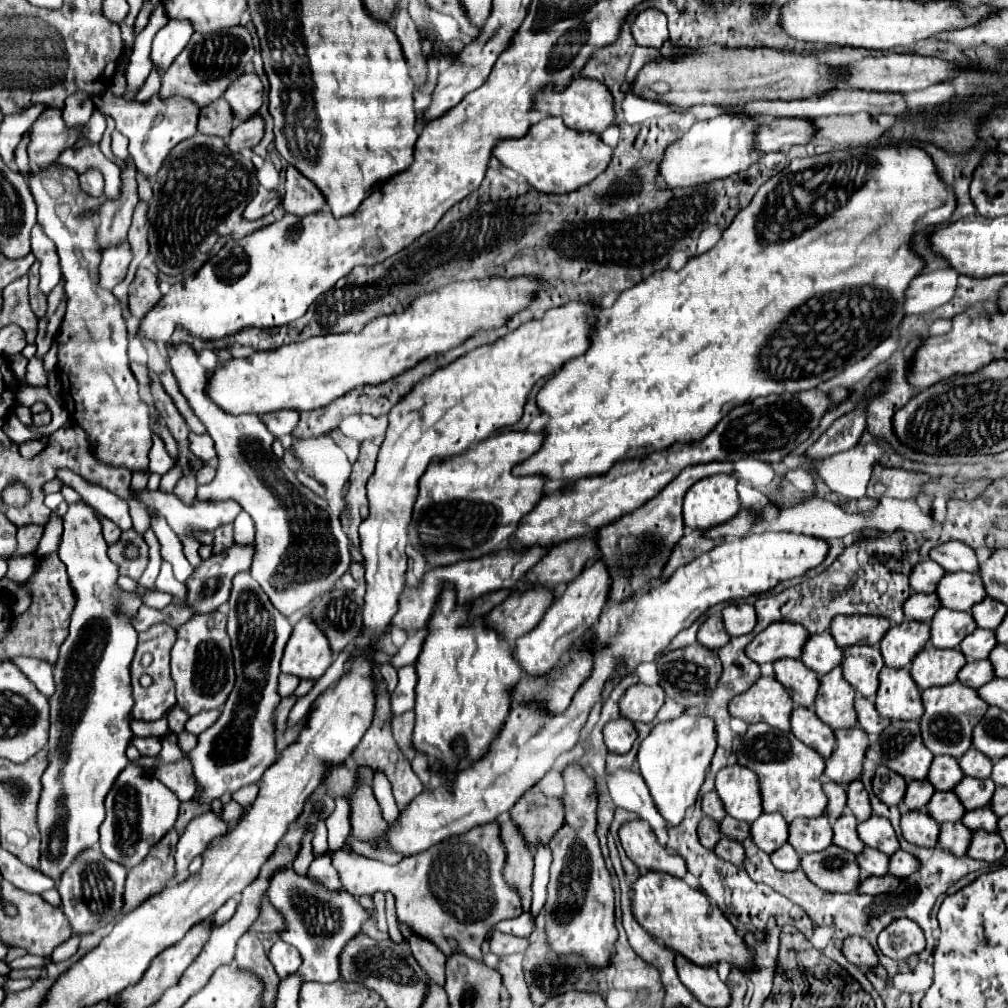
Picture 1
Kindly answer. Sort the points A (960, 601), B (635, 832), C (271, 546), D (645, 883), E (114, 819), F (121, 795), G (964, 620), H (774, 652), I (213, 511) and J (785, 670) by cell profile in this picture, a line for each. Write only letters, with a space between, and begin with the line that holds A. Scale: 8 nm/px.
A
B
C
D
E F
G
H
I
J

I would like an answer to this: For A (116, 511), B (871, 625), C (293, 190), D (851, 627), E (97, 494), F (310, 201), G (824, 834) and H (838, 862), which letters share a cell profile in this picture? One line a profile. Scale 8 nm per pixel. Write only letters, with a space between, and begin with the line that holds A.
A E
B D
C F
G
H

